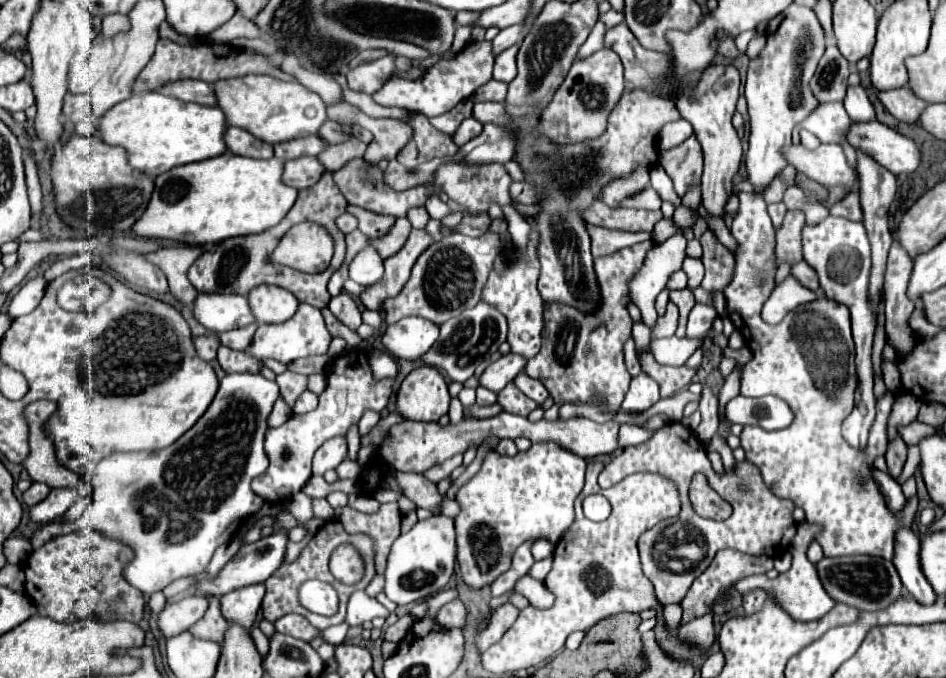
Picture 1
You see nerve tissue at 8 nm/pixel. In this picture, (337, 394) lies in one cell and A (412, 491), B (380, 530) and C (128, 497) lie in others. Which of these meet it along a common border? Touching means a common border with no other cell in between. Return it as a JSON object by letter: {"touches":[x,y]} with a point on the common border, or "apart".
{"A":"apart","B":"apart","C":{"touches":[264,471]}}

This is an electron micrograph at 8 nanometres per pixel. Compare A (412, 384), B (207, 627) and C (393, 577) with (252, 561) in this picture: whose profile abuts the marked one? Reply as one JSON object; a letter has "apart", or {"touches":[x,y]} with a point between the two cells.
{"A":"apart","B":{"touches":[213,595]},"C":"apart"}

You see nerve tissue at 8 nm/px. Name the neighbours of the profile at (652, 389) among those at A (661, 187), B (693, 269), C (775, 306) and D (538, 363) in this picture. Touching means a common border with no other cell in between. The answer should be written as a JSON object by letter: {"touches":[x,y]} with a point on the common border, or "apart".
{"A":"apart","B":"apart","C":"apart","D":{"touches":[625,392]}}

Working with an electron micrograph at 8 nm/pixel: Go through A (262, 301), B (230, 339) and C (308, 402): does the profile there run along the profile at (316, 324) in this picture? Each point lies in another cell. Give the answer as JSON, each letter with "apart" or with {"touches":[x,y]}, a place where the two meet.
{"A":{"touches":[282,321]},"B":{"touches":[253,337]},"C":"apart"}

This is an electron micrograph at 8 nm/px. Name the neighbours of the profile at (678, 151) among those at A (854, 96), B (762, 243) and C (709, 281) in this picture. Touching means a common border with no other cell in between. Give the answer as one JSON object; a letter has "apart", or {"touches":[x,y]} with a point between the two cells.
{"A":"apart","B":"apart","C":"apart"}

